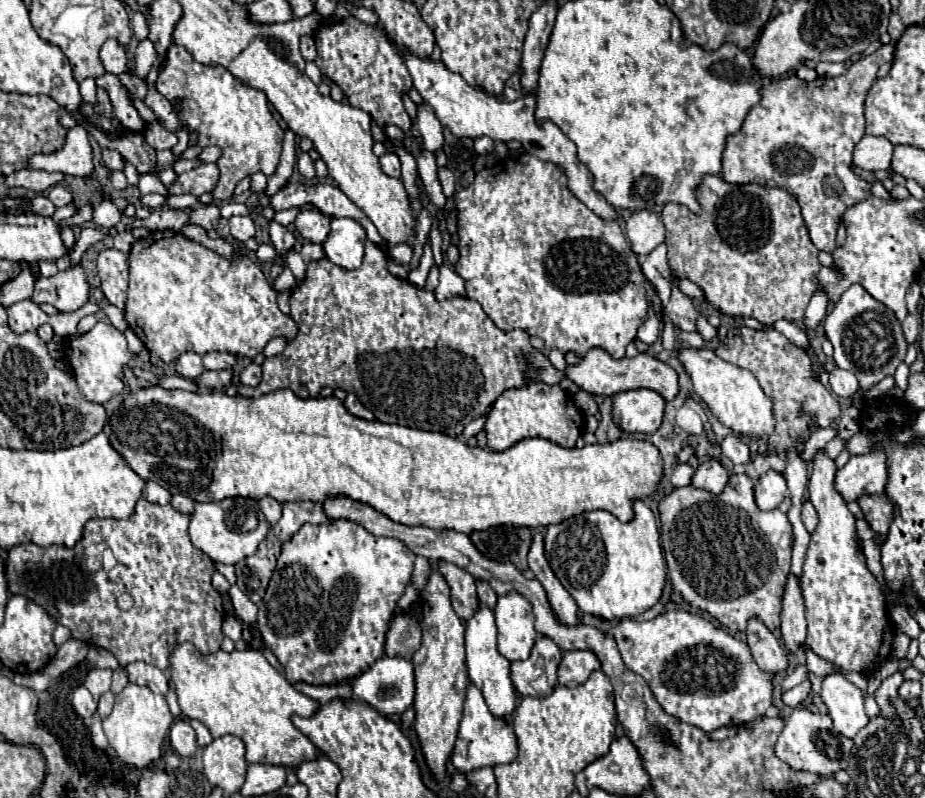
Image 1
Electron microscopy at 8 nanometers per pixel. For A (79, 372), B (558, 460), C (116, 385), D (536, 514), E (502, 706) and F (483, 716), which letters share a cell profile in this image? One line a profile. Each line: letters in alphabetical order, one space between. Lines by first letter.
A C
B D
E
F

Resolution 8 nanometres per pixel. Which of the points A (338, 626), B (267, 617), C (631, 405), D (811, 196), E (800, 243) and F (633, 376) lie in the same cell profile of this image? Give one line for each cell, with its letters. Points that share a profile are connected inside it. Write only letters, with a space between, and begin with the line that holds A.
A B
C
D
E
F

